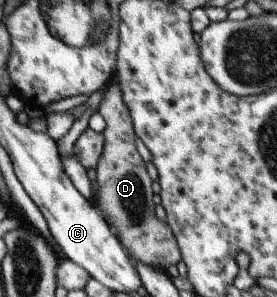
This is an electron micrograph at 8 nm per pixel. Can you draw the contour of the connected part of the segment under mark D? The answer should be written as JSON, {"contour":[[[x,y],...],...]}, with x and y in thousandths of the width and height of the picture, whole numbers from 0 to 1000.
{"contour":[[[404,266],[404,283],[386,286],[379,306],[347,370],[383,411],[383,434],[372,441],[379,488],[343,566],[354,636],[339,646],[329,684],[426,798],[473,875],[599,916],[617,892],[639,892],[653,879],[646,828],[603,751],[578,744],[560,724],[552,609],[491,505],[480,411],[444,340],[426,273]]]}

